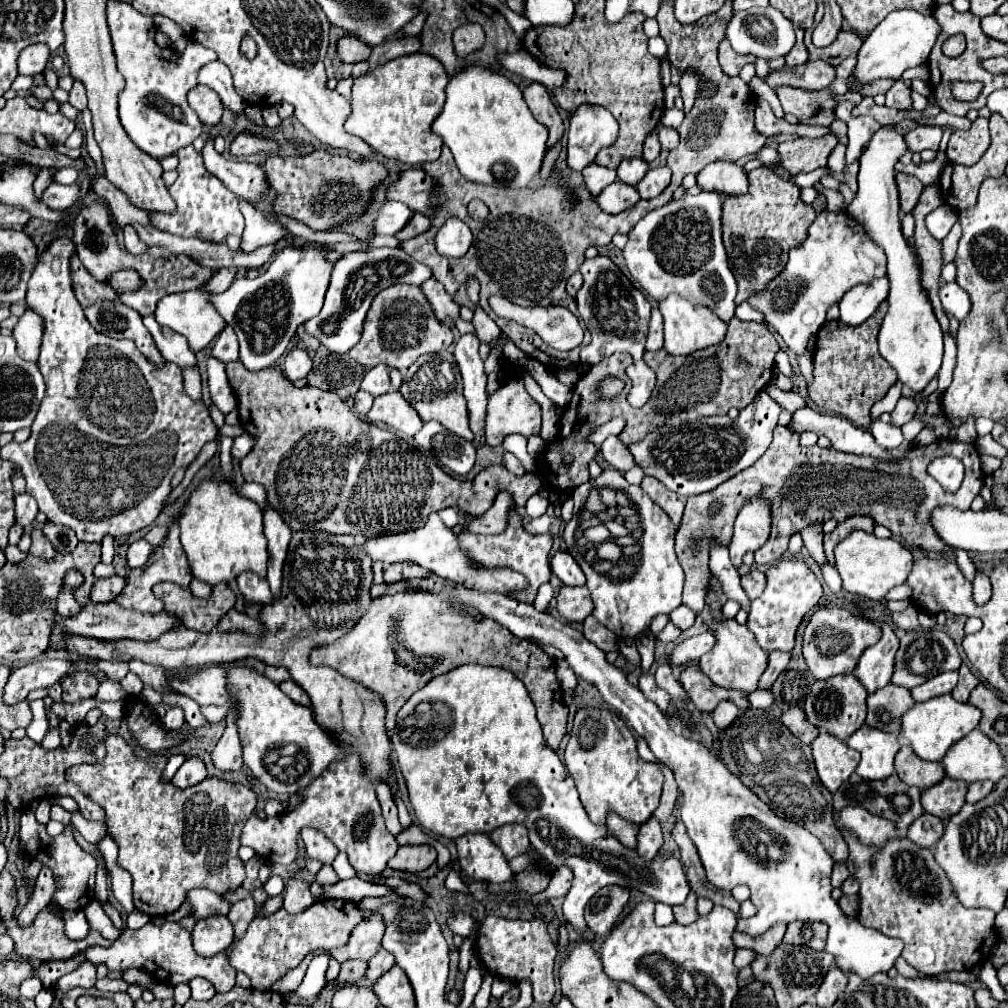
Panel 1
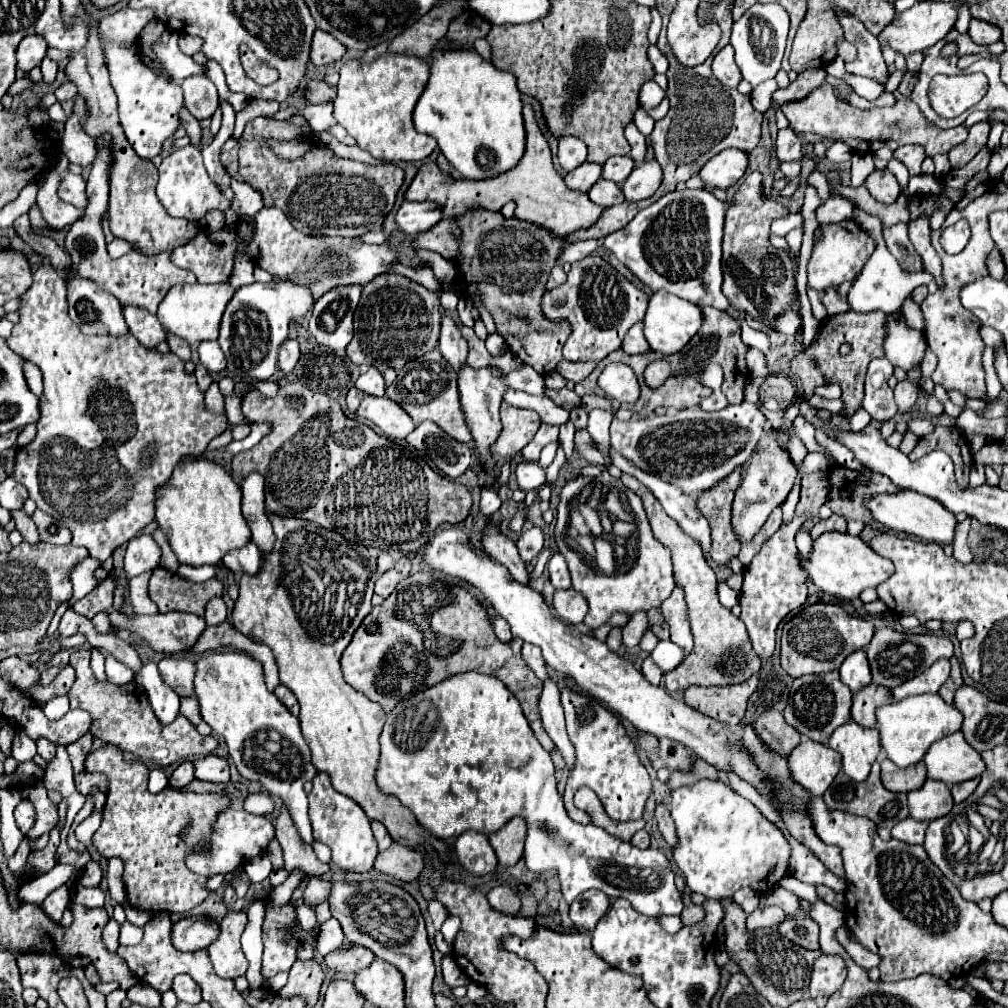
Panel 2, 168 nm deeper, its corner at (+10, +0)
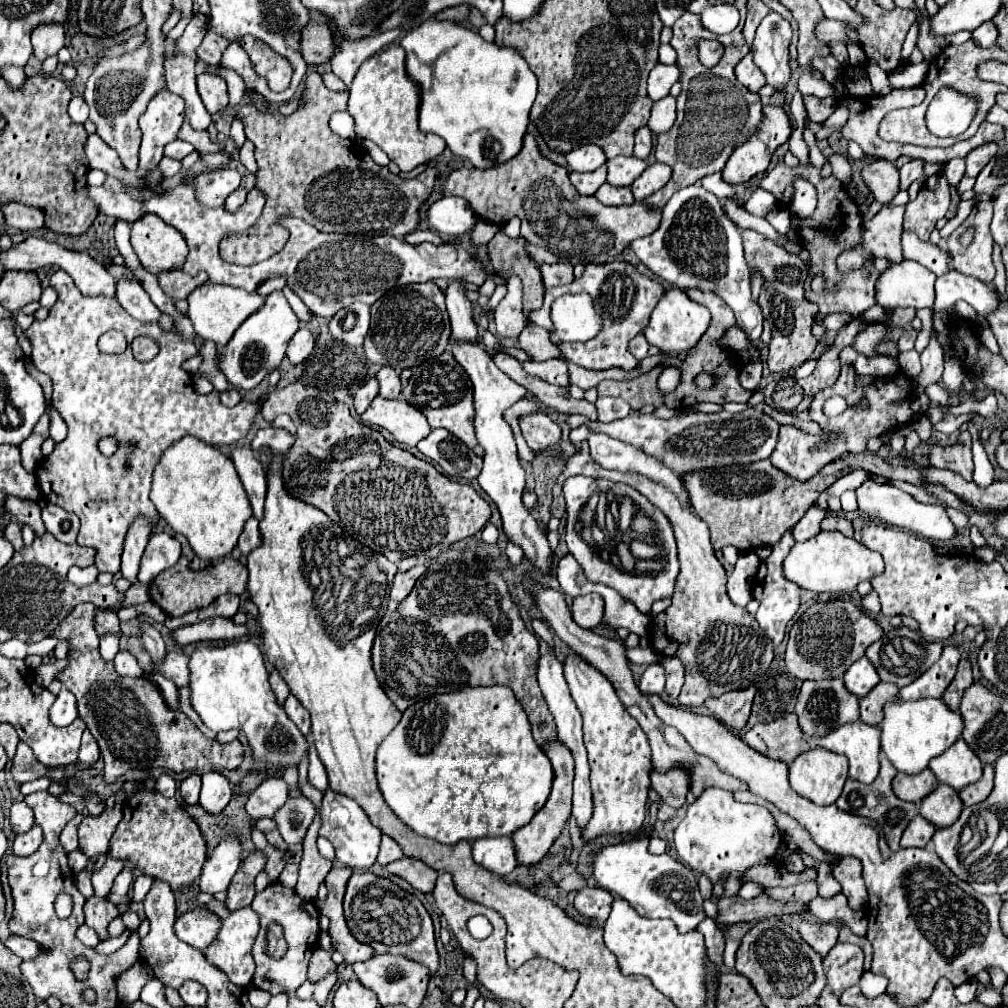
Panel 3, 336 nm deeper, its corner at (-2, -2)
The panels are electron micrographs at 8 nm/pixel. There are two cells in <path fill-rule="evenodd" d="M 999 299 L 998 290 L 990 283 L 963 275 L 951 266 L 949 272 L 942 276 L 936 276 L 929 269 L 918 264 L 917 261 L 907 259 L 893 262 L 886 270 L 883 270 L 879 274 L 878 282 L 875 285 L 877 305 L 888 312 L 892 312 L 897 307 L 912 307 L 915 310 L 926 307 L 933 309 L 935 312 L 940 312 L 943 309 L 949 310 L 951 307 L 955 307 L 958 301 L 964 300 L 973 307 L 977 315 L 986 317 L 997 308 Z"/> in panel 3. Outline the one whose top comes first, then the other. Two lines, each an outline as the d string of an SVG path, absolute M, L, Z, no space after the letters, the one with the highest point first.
M917 261L893 262L879 274L875 285L877 305L888 312L897 307L933 309L936 278L936 274Z
M950 266L949 272L936 278L933 311L940 312L943 311L943 309L949 310L951 307L955 307L958 301L964 300L973 307L977 315L986 317L997 308L999 299L998 290L990 285L990 283L980 281L968 275L963 275L963 273L959 273L959 271L956 271L956 269Z

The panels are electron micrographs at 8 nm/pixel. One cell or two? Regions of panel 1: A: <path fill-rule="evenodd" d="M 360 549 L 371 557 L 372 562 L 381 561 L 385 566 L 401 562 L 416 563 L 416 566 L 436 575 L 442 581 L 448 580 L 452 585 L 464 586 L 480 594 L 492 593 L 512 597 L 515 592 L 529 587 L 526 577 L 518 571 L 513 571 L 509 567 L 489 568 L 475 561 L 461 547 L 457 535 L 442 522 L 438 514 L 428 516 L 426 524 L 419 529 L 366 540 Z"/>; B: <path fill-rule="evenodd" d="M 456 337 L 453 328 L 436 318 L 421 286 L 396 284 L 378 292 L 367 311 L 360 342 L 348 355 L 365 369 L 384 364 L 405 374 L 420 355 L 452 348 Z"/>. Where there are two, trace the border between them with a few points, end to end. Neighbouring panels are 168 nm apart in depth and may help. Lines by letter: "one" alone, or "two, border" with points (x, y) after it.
A: one
B: one

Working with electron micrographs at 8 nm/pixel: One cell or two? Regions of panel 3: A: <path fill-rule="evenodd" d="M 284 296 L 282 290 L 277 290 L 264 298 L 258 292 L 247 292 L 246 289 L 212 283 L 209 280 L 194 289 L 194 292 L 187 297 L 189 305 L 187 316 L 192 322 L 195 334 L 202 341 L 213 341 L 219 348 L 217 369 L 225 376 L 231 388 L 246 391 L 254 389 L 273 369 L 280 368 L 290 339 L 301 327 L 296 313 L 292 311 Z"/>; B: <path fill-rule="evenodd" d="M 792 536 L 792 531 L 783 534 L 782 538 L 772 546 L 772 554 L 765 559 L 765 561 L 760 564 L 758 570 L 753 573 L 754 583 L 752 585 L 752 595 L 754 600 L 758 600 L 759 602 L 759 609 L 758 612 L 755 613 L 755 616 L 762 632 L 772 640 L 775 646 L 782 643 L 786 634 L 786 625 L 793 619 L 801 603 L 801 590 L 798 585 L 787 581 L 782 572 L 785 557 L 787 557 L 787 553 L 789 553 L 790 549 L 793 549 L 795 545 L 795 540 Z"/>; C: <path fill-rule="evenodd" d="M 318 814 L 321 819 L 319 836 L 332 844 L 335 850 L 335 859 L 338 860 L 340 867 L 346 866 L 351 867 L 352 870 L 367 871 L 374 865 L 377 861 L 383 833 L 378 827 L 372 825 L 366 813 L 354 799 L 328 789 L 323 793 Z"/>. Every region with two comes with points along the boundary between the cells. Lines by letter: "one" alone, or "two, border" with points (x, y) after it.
A: two, border (265, 298), (263, 304), (238, 326), (220, 351)
B: one
C: one

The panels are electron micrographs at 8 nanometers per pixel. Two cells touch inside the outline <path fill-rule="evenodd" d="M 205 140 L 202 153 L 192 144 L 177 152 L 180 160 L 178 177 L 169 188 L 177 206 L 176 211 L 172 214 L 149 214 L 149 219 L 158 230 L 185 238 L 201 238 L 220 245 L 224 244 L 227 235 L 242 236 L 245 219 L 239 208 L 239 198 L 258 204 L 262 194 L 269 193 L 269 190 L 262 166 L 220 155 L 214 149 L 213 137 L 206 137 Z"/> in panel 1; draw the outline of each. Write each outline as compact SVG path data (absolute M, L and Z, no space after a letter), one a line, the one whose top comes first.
M206 137L205 140L206 144L201 155L209 174L220 179L229 191L236 194L237 198L254 204L260 203L262 194L269 193L262 166L239 161L232 156L220 155L214 149L213 137Z
M192 144L178 150L180 163L177 166L178 177L169 188L176 203L172 214L149 214L150 222L158 230L185 238L201 238L209 243L224 244L227 235L242 236L245 219L239 208L239 198L229 191L215 175L209 174L203 158Z

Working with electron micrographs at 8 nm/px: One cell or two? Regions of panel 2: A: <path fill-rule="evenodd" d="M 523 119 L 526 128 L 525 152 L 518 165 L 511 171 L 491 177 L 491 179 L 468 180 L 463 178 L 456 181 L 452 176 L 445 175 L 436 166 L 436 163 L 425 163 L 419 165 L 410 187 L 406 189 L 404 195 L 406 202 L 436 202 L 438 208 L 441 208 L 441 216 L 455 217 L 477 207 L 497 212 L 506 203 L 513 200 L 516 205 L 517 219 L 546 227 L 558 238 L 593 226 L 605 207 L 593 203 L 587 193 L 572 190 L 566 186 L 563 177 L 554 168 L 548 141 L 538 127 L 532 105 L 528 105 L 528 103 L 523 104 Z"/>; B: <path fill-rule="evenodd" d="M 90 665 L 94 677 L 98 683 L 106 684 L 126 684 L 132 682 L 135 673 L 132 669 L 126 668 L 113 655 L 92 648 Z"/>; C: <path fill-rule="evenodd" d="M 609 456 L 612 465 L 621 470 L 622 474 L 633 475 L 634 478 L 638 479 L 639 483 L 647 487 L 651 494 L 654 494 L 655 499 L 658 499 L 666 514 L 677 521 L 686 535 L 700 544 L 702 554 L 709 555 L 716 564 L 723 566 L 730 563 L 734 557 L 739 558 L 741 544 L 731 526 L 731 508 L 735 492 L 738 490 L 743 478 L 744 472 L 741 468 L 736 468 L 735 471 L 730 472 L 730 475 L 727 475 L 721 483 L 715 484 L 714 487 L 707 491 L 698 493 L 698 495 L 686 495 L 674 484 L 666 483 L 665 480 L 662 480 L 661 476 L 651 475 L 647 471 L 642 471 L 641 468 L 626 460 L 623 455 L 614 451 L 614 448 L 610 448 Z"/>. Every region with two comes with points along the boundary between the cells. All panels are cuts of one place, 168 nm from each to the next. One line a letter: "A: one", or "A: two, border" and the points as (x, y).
A: one
B: two, border (105, 653), (104, 672), (108, 681)
C: two, border (696, 495), (695, 503), (697, 509), (709, 524), (709, 554)

